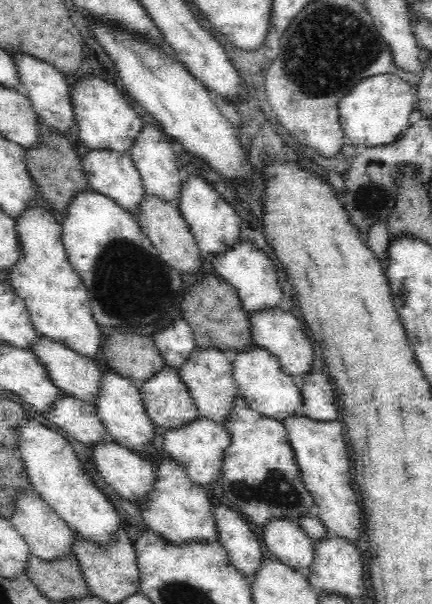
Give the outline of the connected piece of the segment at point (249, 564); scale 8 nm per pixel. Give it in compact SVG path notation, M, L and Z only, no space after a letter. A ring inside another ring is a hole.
M211 503L211 513L217 541L228 555L230 564L249 578L261 563L262 551L248 521L240 512L222 504Z

